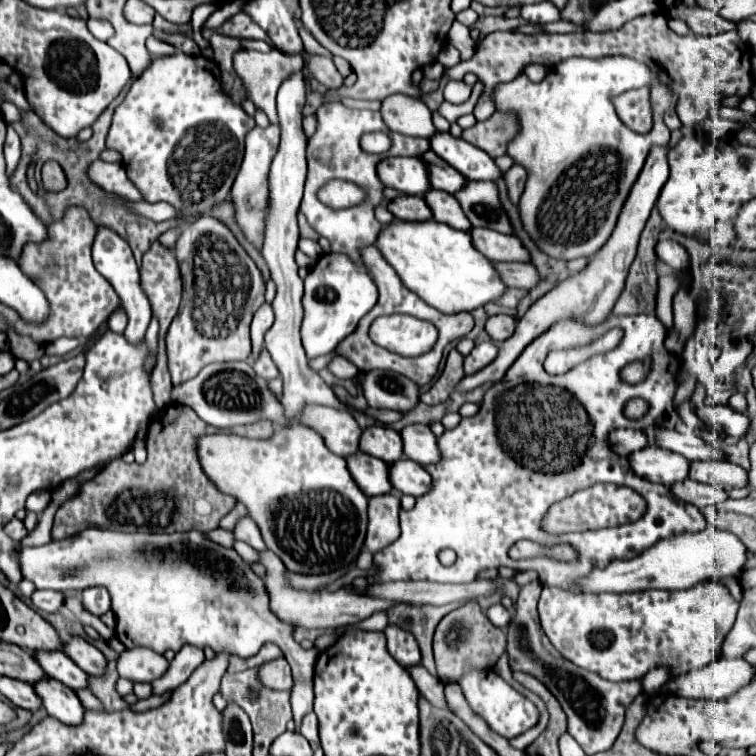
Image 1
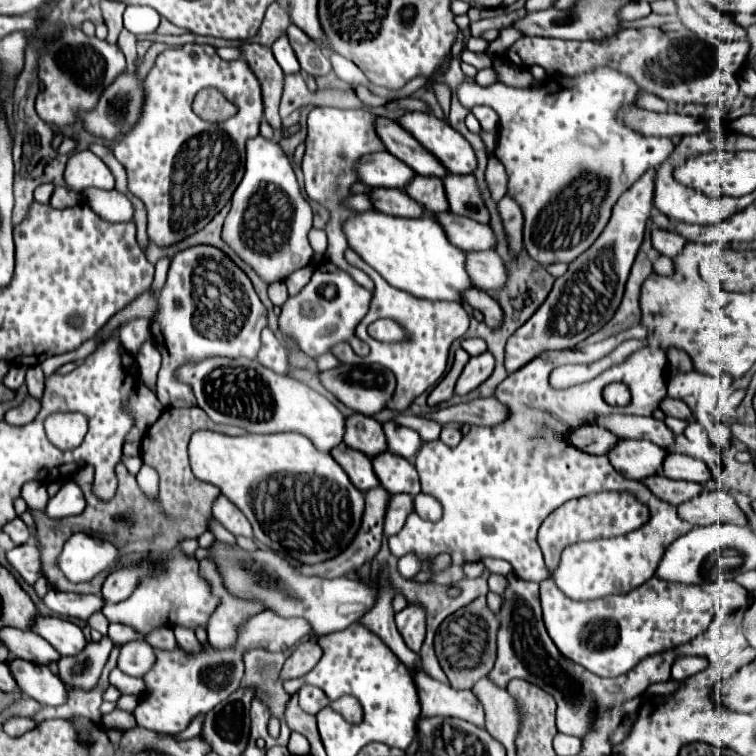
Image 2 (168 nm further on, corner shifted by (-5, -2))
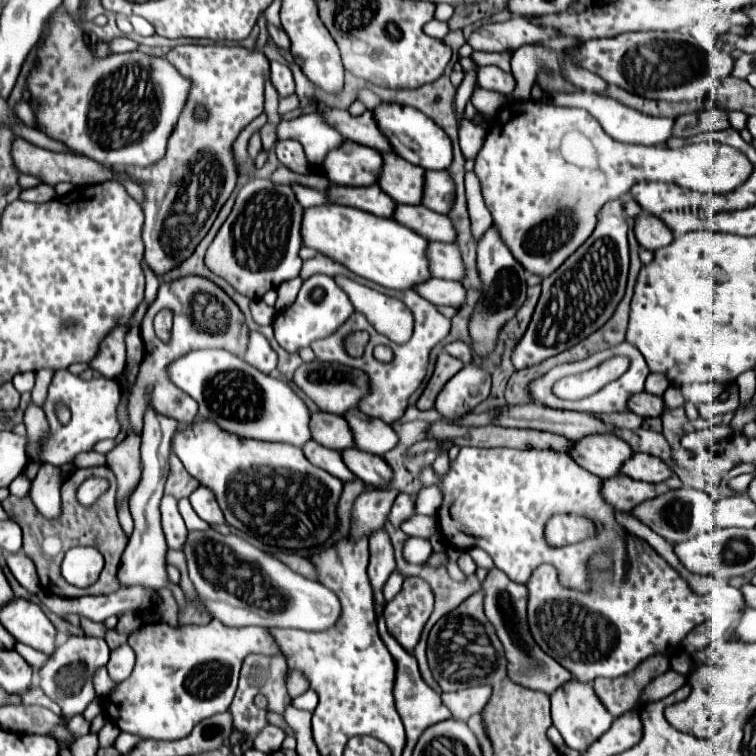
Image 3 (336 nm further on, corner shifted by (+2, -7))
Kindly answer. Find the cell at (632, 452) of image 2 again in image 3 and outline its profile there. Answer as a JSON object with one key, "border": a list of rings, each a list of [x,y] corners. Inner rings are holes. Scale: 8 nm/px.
{"border":[[[594,434],[578,440],[576,448],[570,452],[570,456],[588,472],[600,476],[602,480],[608,480],[612,476],[622,474],[620,468],[624,466],[624,460],[628,460],[634,454],[630,444],[626,444],[622,438],[614,434]]]}

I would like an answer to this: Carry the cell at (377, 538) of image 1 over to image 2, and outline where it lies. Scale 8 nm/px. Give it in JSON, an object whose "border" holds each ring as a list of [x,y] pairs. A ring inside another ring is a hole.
{"border":[[[407,493],[391,495],[391,503],[387,507],[387,517],[385,517],[385,535],[395,535],[403,529],[405,519],[413,511],[413,497]]]}

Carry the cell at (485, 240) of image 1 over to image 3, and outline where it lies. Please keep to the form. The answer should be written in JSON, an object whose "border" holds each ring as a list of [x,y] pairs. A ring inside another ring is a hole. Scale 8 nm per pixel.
{"border":[[[396,206],[394,220],[400,224],[412,228],[420,236],[424,236],[428,242],[456,242],[456,228],[452,220],[444,214],[436,214],[424,206]]]}

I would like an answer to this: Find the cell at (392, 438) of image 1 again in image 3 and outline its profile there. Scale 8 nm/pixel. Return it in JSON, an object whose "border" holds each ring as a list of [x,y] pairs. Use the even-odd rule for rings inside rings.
{"border":[[[314,412],[310,424],[312,424],[312,436],[318,444],[338,452],[346,448],[354,448],[354,434],[344,416]]]}

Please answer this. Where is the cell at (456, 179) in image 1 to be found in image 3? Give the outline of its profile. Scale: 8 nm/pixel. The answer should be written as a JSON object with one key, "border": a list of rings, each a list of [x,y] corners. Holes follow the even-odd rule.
{"border":[[[318,106],[318,112],[324,116],[324,120],[328,120],[328,124],[332,124],[348,140],[374,148],[376,152],[382,152],[382,154],[394,152],[388,138],[380,132],[372,112],[366,110],[362,116],[352,116],[352,114],[348,114],[348,110],[326,108],[326,106]]]}

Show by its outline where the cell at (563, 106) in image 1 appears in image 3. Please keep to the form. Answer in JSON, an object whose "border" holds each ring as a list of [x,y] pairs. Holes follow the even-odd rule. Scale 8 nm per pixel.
{"border":[[[512,100],[494,118],[486,142],[476,156],[474,172],[482,182],[486,206],[520,264],[542,278],[550,276],[570,254],[574,254],[596,228],[598,210],[622,194],[630,192],[636,182],[666,182],[704,194],[730,194],[752,174],[752,162],[736,148],[702,142],[678,150],[666,146],[630,146],[612,140],[598,128],[596,118],[582,108],[564,108],[534,100]]]}

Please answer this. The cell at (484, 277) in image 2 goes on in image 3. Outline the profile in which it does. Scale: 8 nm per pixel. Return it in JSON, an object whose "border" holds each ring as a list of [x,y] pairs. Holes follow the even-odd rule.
{"border":[[[428,244],[428,258],[432,264],[432,276],[444,278],[444,280],[456,280],[462,282],[466,276],[466,266],[460,256],[460,248],[456,244]]]}

